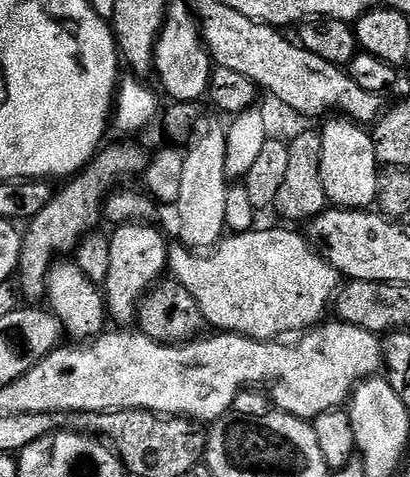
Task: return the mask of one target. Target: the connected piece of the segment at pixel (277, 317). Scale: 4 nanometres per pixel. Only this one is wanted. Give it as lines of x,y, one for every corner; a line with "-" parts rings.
261,228
226,236
220,245
204,255
180,243
174,244
169,250
167,269
172,280
187,287
206,322
210,326
214,325
214,330
242,333
244,337
254,337
256,341
271,341
284,338
284,333
300,334
314,328
334,304
339,288
339,274
300,232
297,234
289,229

